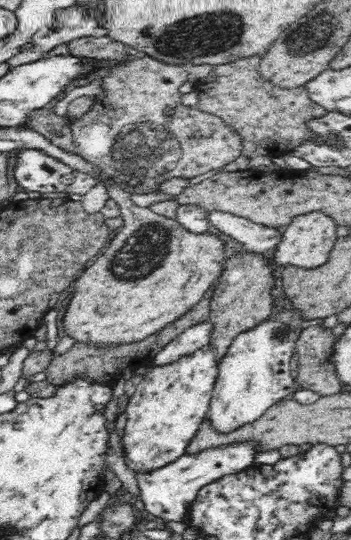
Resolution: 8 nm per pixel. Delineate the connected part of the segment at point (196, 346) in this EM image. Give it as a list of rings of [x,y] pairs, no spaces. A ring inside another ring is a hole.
[[[208,321],[185,329],[179,337],[173,339],[169,345],[165,345],[163,351],[160,351],[152,358],[149,365],[154,367],[167,367],[171,363],[181,361],[181,357],[193,355],[195,351],[199,351],[205,345],[209,345],[209,332],[210,323]]]

